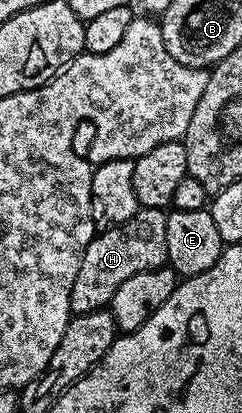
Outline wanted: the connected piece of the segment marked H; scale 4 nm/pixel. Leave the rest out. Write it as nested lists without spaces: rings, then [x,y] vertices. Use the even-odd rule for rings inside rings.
[[[138,208],[137,214],[121,225],[102,228],[83,251],[83,259],[79,263],[79,275],[75,275],[75,283],[71,287],[70,314],[90,313],[96,309],[105,309],[113,301],[119,286],[131,279],[131,275],[139,275],[139,271],[166,268],[167,255],[167,219],[164,209]]]

